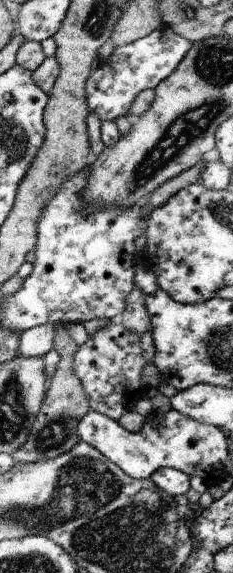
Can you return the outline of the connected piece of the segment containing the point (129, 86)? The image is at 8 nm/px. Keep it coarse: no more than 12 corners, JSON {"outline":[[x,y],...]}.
{"outline":[[171,27],[116,47],[87,79],[101,122],[127,116],[191,47]]}

